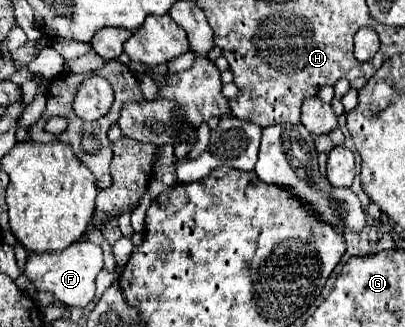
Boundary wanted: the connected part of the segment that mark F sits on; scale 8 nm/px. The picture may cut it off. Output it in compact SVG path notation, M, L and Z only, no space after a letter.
M80 239L64 251L30 253L24 275L34 281L38 291L52 293L66 307L86 307L94 299L94 279L102 271L102 249L88 239Z

